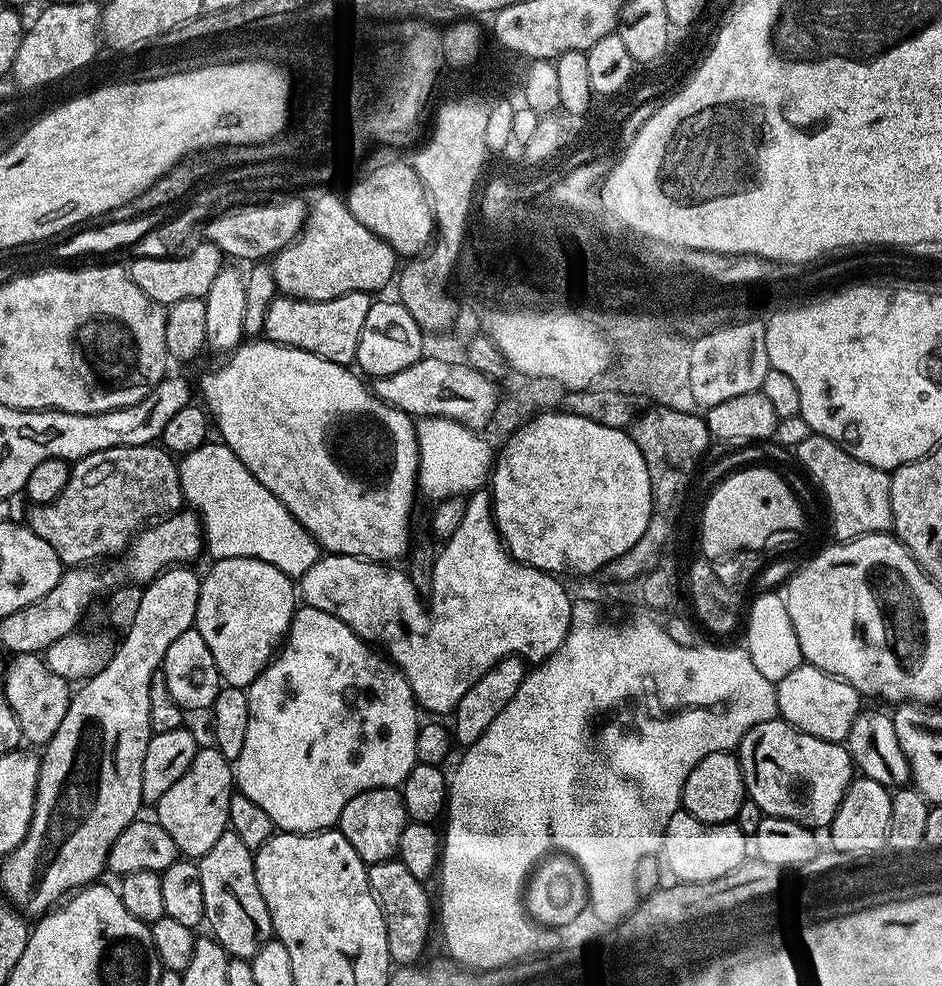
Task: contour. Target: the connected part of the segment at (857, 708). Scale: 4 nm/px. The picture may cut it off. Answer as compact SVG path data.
M807 662L790 670L786 678L775 681L775 687L779 719L826 742L844 744L850 734L850 726L854 726L854 718L862 711L862 697L857 688Z

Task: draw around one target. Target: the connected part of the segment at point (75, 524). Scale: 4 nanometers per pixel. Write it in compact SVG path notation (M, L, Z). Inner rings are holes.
M143 444L111 448L75 461L68 473L66 486L62 494L58 494L58 498L48 504L29 507L26 527L38 534L42 542L50 542L54 554L58 554L61 565L88 566L105 558L119 557L141 529L151 525L157 518L165 518L181 511L184 503L177 461L163 447Z

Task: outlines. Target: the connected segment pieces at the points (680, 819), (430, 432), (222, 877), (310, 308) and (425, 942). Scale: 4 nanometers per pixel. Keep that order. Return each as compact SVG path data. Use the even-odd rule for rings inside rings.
M686 811L675 812L664 831L662 852L670 862L679 881L704 883L729 875L749 859L750 840L744 837L739 823L703 824Z
M421 419L416 430L416 444L420 448L419 491L423 495L425 492L432 502L439 502L483 489L490 480L494 452L488 449L487 442L480 436L483 435L465 424L459 424L457 420Z
M227 831L214 842L214 847L206 850L206 854L199 857L200 877L202 878L202 902L204 903L204 919L207 927L212 927L211 935L224 947L229 957L251 961L254 954L266 941L273 939L270 910L266 910L266 898L262 898L262 890L258 890L256 881L256 857L253 849L238 838L238 834Z
M351 292L333 300L294 300L281 295L268 307L263 335L276 344L301 348L335 364L348 366L356 359L358 334L362 334L362 322L366 322L366 314L373 303L373 297L367 292Z
M398 858L367 865L367 869L368 885L380 903L386 922L386 942L393 965L415 965L424 947L429 947L429 932L434 928L434 904L428 901L428 892L424 889L427 887Z

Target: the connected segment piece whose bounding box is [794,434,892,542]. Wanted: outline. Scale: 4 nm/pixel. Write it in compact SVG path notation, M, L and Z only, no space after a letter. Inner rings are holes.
M810 435L794 447L800 464L812 475L820 487L828 512L832 515L832 532L837 541L856 540L875 532L888 532L892 528L890 506L891 475L885 469L875 468L850 453L825 436Z

